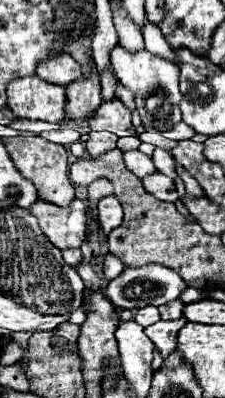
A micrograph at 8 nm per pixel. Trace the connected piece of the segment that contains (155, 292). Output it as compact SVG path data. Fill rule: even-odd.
M143 265L143 267L125 267L123 273L109 281L105 295L109 301L119 309L141 309L147 305L165 305L179 297L179 293L185 289L185 281L171 269L163 265Z

